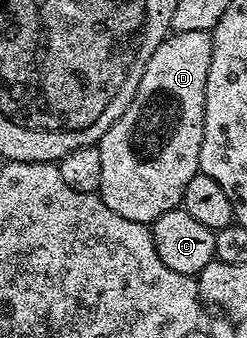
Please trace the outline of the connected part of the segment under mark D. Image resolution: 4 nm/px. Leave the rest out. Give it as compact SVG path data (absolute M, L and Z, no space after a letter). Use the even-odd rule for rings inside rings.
M186 30L165 36L158 50L154 50L150 62L146 62L142 82L138 82L138 90L130 106L126 106L114 126L110 126L110 130L106 130L104 137L98 141L102 154L102 182L98 194L102 202L114 210L114 214L122 214L122 218L130 218L130 222L151 226L162 214L181 207L190 178L194 178L200 171L206 74L210 74L211 57L211 35L198 30Z

